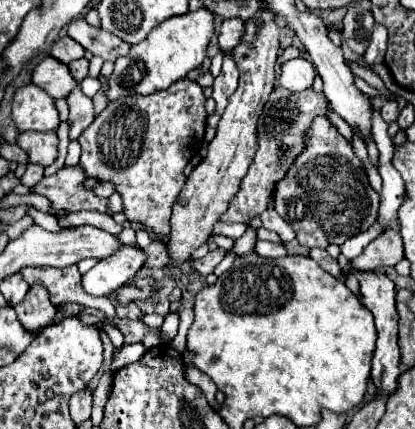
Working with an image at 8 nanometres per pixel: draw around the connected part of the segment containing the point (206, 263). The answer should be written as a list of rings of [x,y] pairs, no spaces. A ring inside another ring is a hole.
[[[222,248],[212,250],[212,252],[208,252],[204,258],[200,258],[200,260],[192,260],[192,268],[194,268],[196,274],[208,276],[224,256],[226,256],[226,250],[222,250]]]

